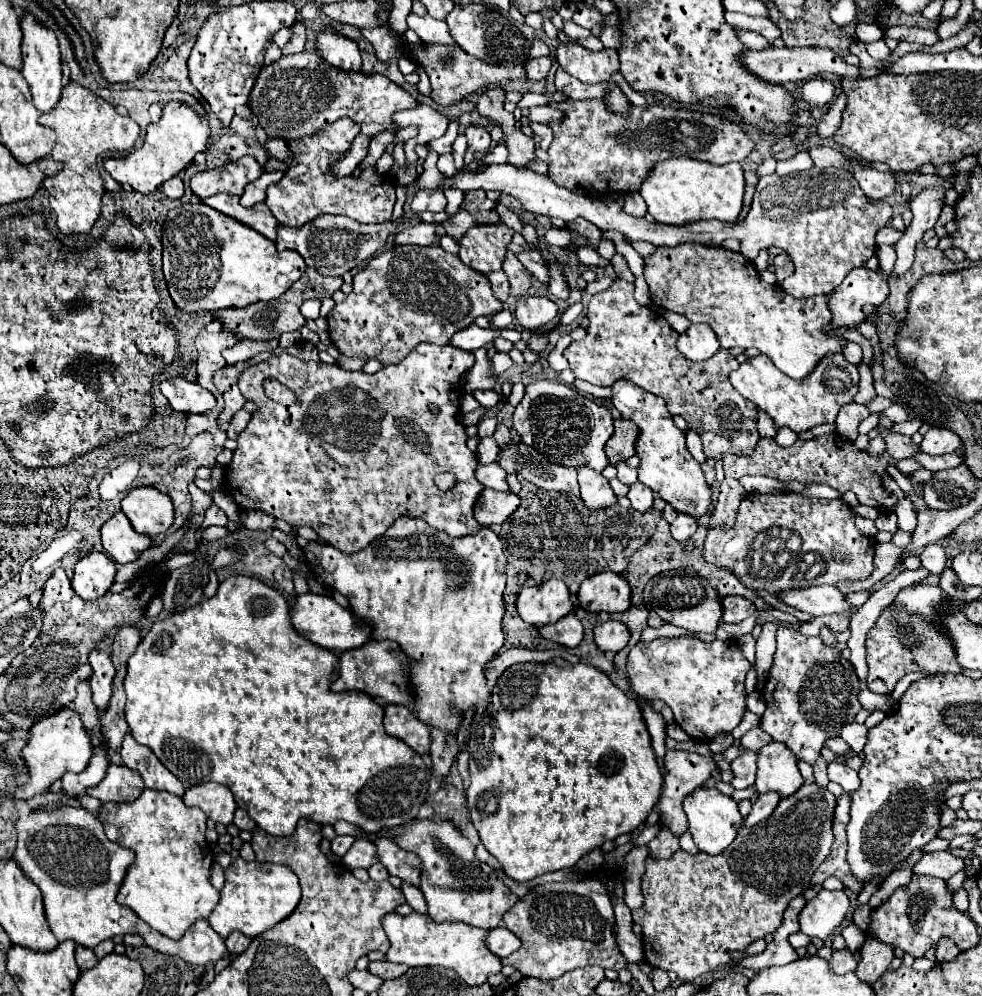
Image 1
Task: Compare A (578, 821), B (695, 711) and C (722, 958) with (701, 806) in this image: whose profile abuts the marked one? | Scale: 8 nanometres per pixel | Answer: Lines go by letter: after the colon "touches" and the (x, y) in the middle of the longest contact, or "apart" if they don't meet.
A: apart
B: apart
C: touches (724, 848)

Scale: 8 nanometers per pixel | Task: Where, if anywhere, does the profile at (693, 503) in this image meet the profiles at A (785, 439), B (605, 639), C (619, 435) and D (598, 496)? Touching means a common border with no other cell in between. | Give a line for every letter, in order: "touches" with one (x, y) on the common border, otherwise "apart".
A: apart
B: apart
C: touches (637, 433)
D: apart

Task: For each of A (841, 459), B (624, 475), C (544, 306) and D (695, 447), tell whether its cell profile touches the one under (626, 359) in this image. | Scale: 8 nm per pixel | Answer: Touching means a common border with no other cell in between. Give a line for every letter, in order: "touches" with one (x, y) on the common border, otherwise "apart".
A: touches (741, 454)
B: apart
C: apart
D: touches (700, 441)

